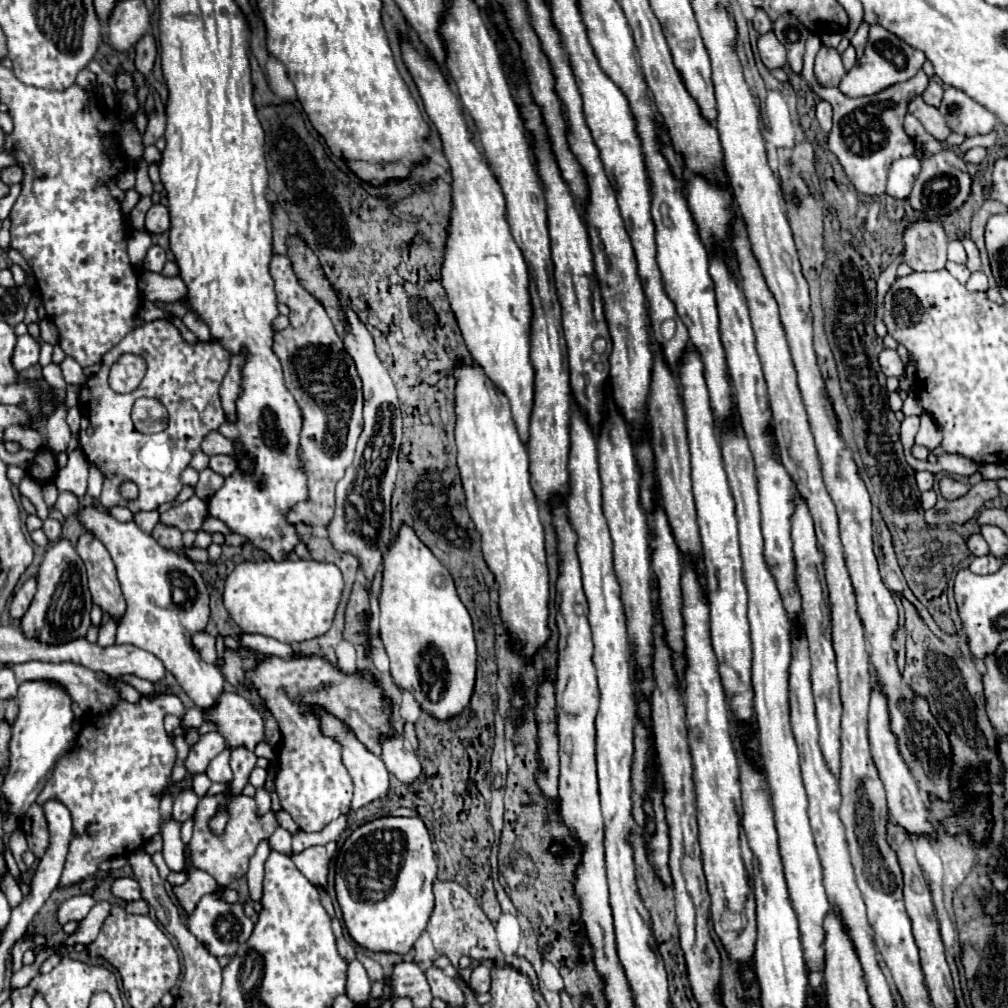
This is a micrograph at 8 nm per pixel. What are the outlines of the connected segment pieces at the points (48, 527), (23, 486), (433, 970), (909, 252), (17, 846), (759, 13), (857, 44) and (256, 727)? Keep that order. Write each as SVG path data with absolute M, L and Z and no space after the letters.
M48 518L48 520L44 522L42 530L44 530L44 534L48 536L48 540L50 540L50 542L56 542L56 540L58 540L58 536L60 536L60 522L58 522L58 520Z
M24 478L24 480L18 484L18 488L20 488L20 494L26 496L26 498L30 498L30 502L36 506L36 510L38 510L38 512L36 512L38 518L46 520L46 518L48 518L48 508L46 508L46 504L44 504L44 498L42 498L40 486L38 486L34 480Z
M434 964L424 974L426 974L428 982L430 982L430 988L432 988L434 996L442 998L448 1006L462 1006L464 1004L464 994L462 994L462 990L460 990L460 986L456 984L454 978L446 976Z
M914 220L902 232L904 262L916 272L940 270L946 264L946 232L936 220Z
M16 830L14 834L12 834L12 838L10 838L10 848L12 848L12 854L16 856L16 862L22 862L22 854L28 850L28 846L26 846L26 840L24 840L24 834L20 832L20 830Z
M756 10L756 16L754 16L752 24L754 24L754 28L756 28L758 34L764 34L764 32L770 32L770 30L772 30L772 22L770 22L770 18L766 16L764 10Z
M862 22L862 24L860 24L860 28L856 30L856 34L854 34L854 36L852 36L852 40L850 40L850 42L854 44L854 48L856 48L858 56L860 56L860 54L862 54L862 50L864 50L864 44L866 44L866 32L868 32L868 28L870 28L870 26L868 26L866 22Z
M222 692L216 704L204 710L204 720L218 726L218 734L222 734L230 750L240 746L252 750L264 738L262 716L236 692Z

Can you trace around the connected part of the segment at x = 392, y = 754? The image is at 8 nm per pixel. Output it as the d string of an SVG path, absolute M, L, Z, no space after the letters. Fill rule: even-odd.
M392 736L382 742L382 756L380 756L390 774L394 774L402 784L412 784L422 774L422 766L414 752L404 748L402 736Z

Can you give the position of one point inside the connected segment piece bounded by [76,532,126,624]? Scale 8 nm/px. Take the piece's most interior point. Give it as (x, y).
(105, 590)

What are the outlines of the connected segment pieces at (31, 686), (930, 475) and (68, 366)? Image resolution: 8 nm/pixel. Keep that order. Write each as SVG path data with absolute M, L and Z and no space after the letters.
M26 680L24 684L20 684L16 698L20 712L12 724L10 768L2 786L6 806L2 810L24 816L24 812L34 804L36 796L50 778L56 762L74 748L76 734L72 730L72 698L68 696L68 692L64 692L64 688L60 688L60 684L52 680Z
M916 472L916 482L918 482L918 488L922 492L930 490L934 486L934 480L936 480L934 472Z
M66 356L64 362L60 364L60 368L62 368L62 376L64 376L66 384L84 384L86 376L82 374L82 366L72 356Z

